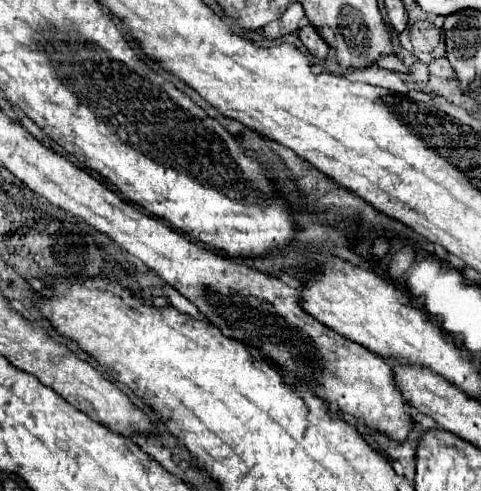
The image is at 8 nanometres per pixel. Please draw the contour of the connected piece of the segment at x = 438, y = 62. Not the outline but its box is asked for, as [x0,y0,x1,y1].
[427,59,455,77]

